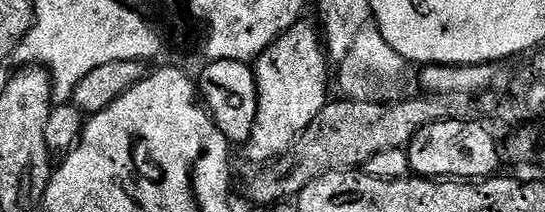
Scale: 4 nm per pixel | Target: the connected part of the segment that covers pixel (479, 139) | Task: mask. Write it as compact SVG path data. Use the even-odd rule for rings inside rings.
M477 119L467 121L440 121L423 127L409 141L407 152L409 168L418 177L426 179L484 179L494 176L503 162L499 141L492 137Z

